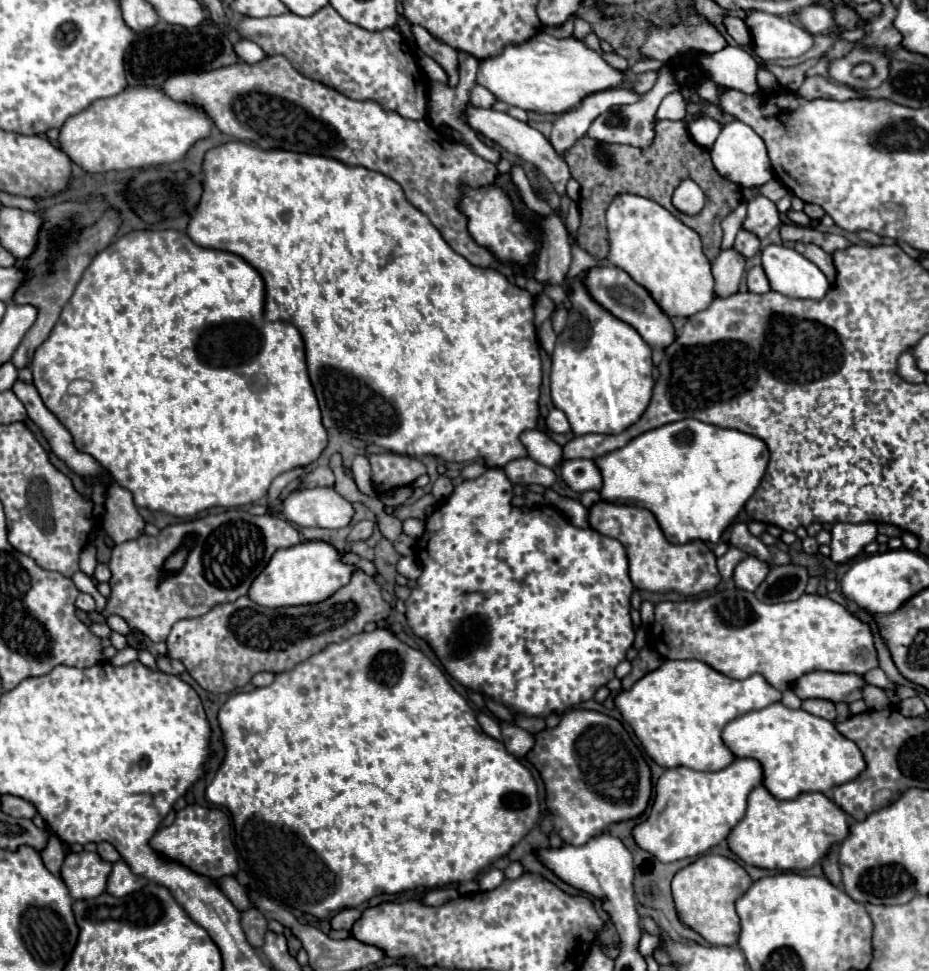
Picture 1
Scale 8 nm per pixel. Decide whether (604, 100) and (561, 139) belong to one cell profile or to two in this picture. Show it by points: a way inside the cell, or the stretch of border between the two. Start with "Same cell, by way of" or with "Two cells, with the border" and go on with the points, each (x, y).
Same cell, by way of (589, 105), (566, 131)

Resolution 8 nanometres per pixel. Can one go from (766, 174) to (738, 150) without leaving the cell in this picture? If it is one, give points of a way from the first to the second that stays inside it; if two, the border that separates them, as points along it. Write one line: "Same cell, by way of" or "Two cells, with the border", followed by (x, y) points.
Same cell, by way of (763, 174)

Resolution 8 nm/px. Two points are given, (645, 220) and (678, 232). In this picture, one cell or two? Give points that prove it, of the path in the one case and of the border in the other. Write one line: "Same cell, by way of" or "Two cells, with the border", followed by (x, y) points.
Same cell, by way of (662, 222)

